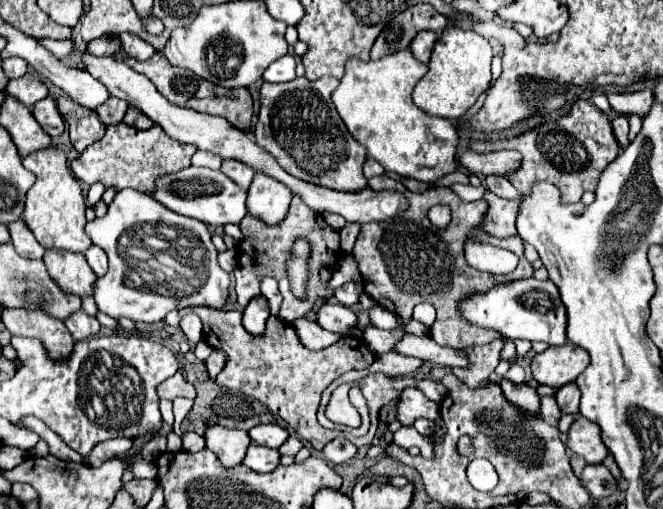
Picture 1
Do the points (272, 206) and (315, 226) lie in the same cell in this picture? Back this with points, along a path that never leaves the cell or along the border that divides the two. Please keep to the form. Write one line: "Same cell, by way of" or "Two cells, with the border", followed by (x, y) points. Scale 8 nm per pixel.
Two cells, with the border (247, 215), (261, 220), (261, 223), (276, 226), (276, 224), (280, 224), (286, 218), (293, 195)

